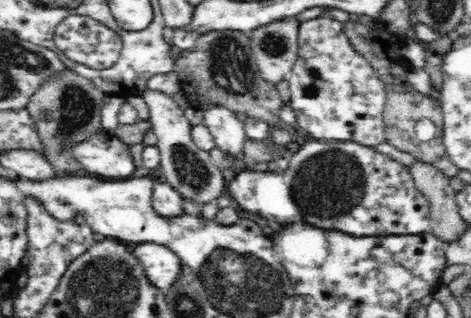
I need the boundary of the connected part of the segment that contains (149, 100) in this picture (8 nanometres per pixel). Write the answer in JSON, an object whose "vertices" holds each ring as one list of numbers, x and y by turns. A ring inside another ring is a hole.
{"vertices":[[148,89,140,93,149,107,149,122,156,135,158,149,161,153,160,169,165,181,176,190,183,199,189,199,202,206,224,195,226,181,220,168,210,158,210,154,200,149,191,137,192,125,184,115,184,110,161,91]]}

